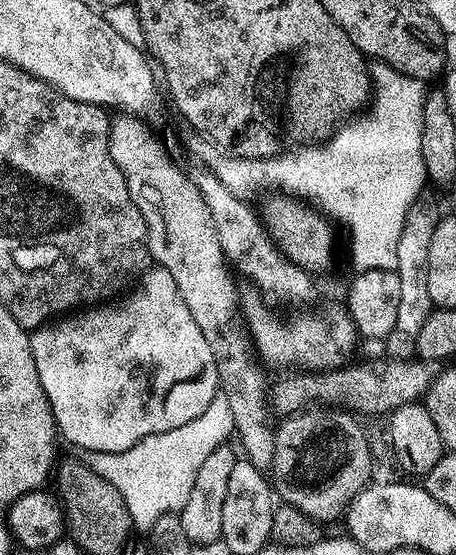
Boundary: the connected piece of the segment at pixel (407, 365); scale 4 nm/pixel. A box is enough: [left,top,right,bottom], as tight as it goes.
[271,356,439,416]

